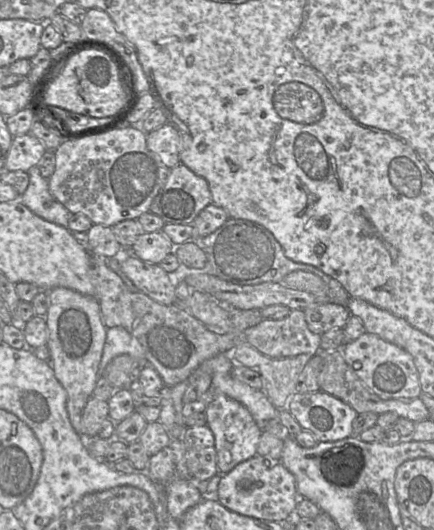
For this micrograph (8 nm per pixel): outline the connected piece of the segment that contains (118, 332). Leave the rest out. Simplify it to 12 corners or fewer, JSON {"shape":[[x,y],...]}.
{"shape":[[123,327],[107,328],[98,378],[119,355],[148,366],[139,341]]}

